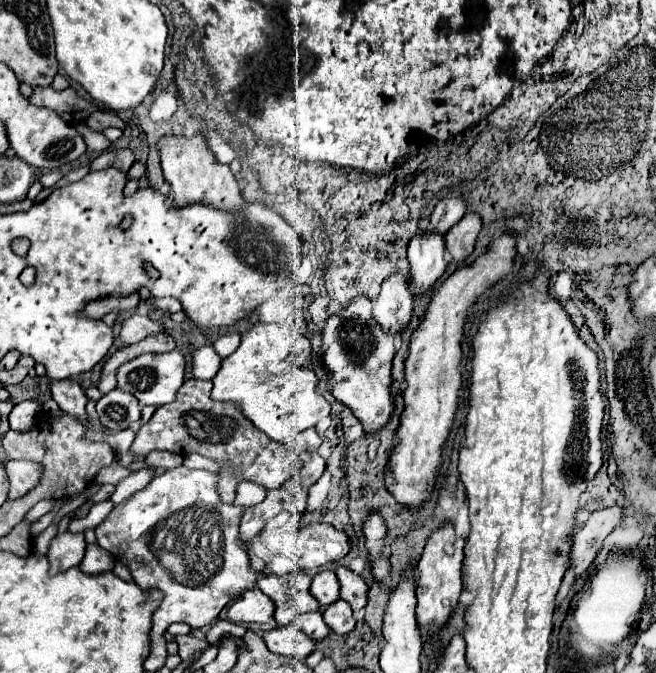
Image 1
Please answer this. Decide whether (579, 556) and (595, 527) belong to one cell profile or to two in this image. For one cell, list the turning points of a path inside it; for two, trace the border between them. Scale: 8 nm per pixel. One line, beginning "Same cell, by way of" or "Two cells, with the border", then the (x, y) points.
Same cell, by way of (581, 541)

